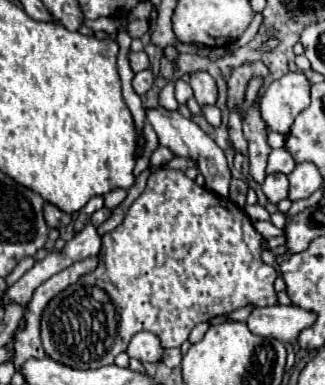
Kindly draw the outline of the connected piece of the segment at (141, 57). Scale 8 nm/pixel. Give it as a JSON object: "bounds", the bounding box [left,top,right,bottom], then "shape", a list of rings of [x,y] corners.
{"bounds":[130,52,148,72],"shape":[[[132,52],[130,54],[130,64],[132,64],[134,72],[140,72],[140,70],[148,68],[148,56],[146,56],[146,52]]]}

